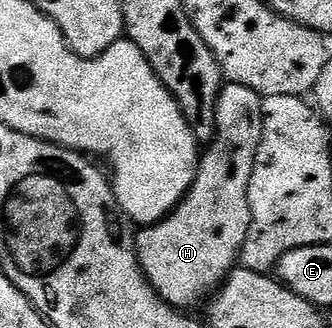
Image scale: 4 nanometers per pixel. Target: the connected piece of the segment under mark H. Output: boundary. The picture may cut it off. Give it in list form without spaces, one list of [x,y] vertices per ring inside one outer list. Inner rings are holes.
[[[226,82],[223,85],[216,100],[214,138],[201,155],[192,188],[168,217],[137,231],[138,262],[150,286],[169,306],[190,308],[186,306],[194,306],[202,301],[205,303],[225,282],[227,274],[235,269],[239,261],[250,227],[248,184],[252,180],[256,152],[262,143],[262,99],[263,95],[252,88],[244,88],[244,84]]]

